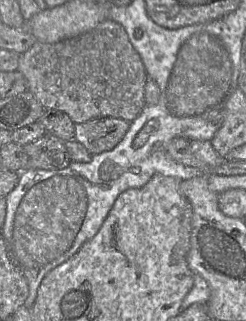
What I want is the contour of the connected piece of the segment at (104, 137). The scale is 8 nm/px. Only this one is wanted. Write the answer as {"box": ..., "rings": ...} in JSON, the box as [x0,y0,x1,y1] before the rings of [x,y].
{"box":[75,117,130,155],"rings":[[[105,117],[75,124],[75,138],[90,154],[98,155],[117,146],[130,122],[121,118]]]}

